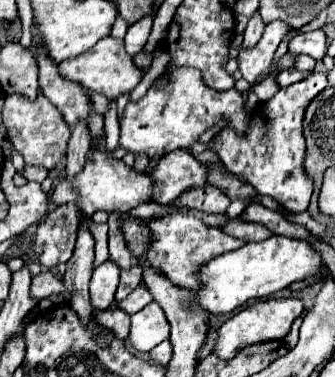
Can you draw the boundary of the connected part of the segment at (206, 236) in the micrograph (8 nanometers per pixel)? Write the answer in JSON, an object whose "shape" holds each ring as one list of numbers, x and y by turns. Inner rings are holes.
{"shape":[[170,214,158,220,152,220,150,224,152,232,154,232,154,242,150,246,150,254,148,260,154,268,160,268,174,284,182,286,182,288,198,288,198,272,202,266,206,266,212,258,236,250,240,248,244,242,238,238,232,238,228,234,224,234,220,228,212,228,206,226,204,222,196,220,194,216,186,216,186,214]]}

